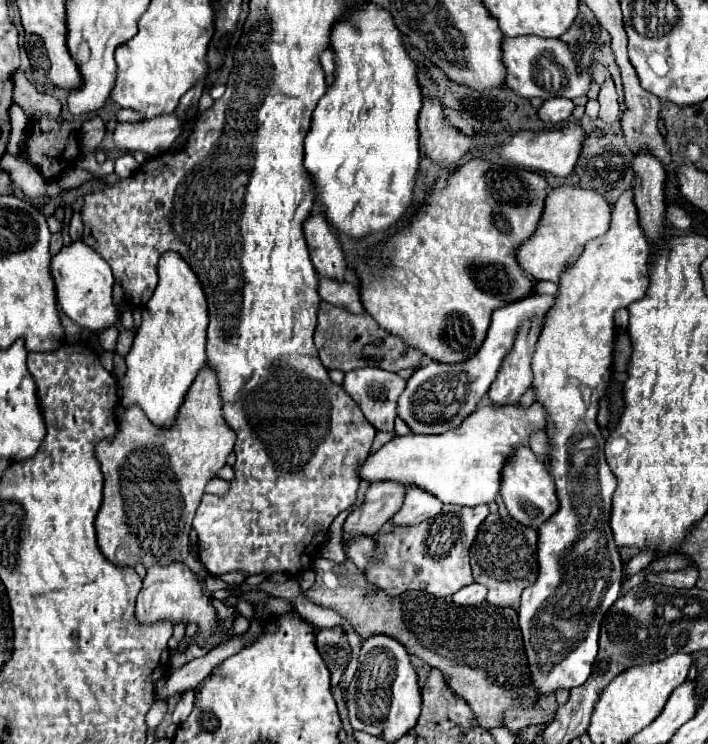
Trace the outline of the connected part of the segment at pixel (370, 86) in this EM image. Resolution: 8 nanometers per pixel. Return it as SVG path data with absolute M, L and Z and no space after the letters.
M372 1L340 21L332 29L330 41L336 53L336 81L314 109L304 145L304 167L312 179L316 205L320 205L334 231L350 239L364 239L388 231L412 205L420 163L416 117L422 107L422 95L416 79L416 63L406 55L400 31L394 27L390 13Z

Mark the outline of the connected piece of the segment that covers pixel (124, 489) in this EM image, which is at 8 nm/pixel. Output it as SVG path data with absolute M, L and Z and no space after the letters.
M208 365L198 373L172 427L152 427L140 407L128 407L116 435L96 447L104 473L104 499L96 517L102 555L118 567L164 567L182 561L204 577L208 571L190 555L188 533L206 485L226 465L234 441L234 431L222 417L218 381Z

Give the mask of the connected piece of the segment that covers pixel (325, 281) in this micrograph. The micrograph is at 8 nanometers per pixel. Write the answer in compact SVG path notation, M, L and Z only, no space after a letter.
M320 277L318 293L324 301L332 303L334 307L346 309L350 313L366 313L356 285L352 285L348 281L336 281L336 279L328 279L328 277Z

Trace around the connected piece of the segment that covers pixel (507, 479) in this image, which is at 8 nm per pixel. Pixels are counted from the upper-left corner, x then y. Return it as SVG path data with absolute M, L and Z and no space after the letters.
M530 449L518 451L518 455L514 455L514 459L506 465L506 475L502 477L502 499L510 517L532 529L540 529L540 525L558 511L554 479Z

